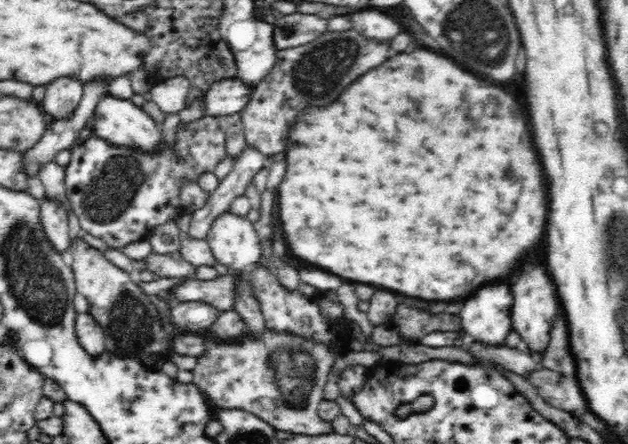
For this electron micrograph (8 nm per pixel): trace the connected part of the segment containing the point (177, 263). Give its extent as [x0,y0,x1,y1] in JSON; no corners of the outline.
[144,250,197,279]

